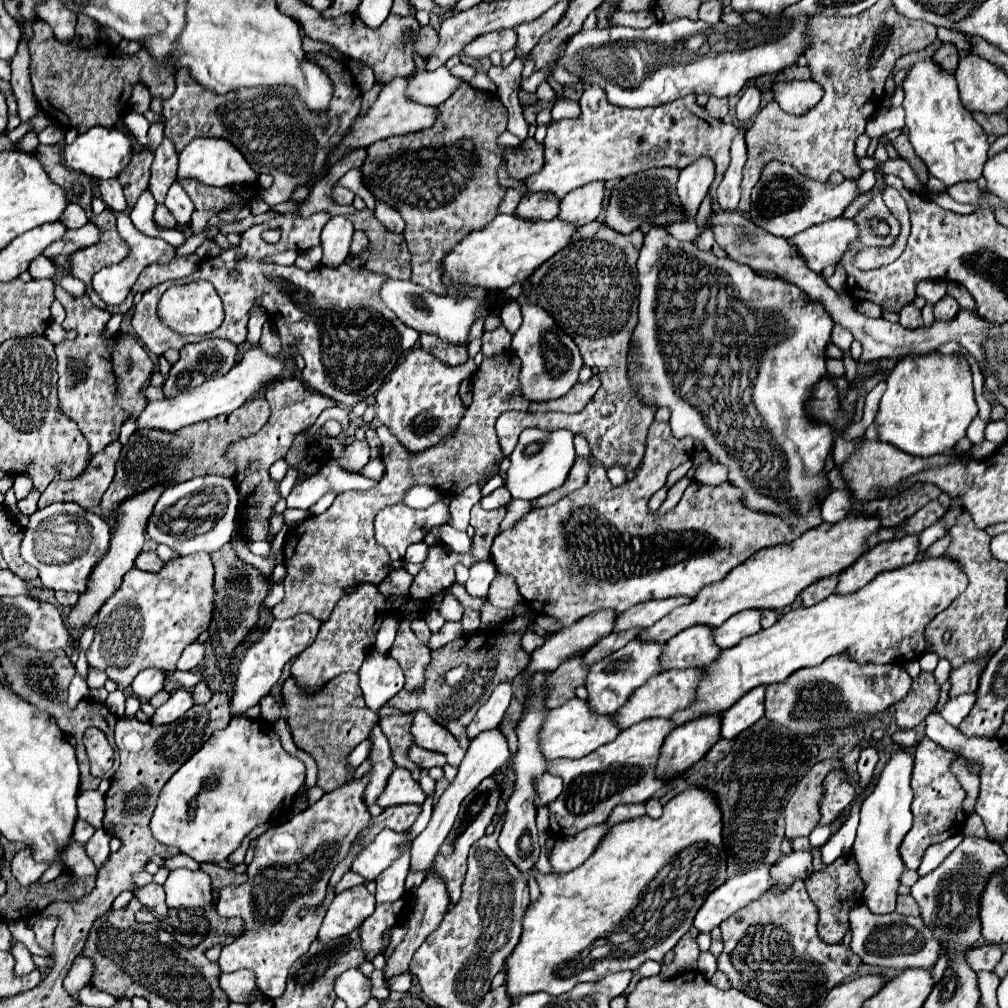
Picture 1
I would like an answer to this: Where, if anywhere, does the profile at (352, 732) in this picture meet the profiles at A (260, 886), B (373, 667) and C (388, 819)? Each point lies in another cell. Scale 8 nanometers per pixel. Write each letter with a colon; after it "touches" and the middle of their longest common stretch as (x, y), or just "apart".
A: touches (336, 788)
B: touches (362, 695)
C: apart

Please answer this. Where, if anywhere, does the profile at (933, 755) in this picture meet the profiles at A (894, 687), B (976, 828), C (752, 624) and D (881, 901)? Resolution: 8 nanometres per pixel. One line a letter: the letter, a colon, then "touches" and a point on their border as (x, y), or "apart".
A: apart
B: touches (963, 825)
C: apart
D: touches (911, 814)

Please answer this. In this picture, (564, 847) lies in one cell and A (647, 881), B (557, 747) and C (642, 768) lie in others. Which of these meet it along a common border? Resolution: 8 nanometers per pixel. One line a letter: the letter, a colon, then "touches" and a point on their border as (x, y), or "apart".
A: touches (587, 857)
B: apart
C: touches (580, 831)

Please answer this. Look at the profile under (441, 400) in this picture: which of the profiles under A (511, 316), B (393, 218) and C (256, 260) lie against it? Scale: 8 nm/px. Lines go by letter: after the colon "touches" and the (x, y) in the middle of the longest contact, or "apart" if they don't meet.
A: apart
B: apart
C: touches (390, 372)

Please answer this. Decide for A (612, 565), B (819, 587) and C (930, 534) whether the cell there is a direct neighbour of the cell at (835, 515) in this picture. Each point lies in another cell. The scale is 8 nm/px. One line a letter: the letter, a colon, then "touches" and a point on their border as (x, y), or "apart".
A: touches (820, 512)
B: apart
C: apart

